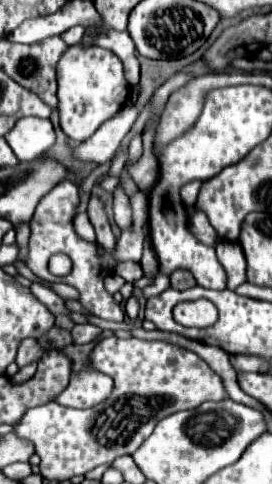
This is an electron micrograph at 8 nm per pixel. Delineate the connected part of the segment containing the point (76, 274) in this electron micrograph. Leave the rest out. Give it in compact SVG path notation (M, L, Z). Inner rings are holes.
M63 180L59 182L51 192L47 192L41 202L35 208L35 214L31 218L31 238L29 238L29 254L25 258L25 266L39 278L49 280L49 282L65 282L73 288L79 290L79 302L85 310L89 310L93 316L99 316L103 320L113 320L113 322L123 322L125 312L121 310L121 306L113 300L113 296L103 288L103 278L109 274L107 270L113 270L115 260L129 260L129 248L121 246L117 240L117 250L115 254L107 254L104 248L101 248L97 242L85 242L81 240L75 230L73 230L73 216L75 216L75 208L79 204L79 188L75 182L71 180ZM63 252L73 260L73 270L67 276L53 276L47 270L47 262L53 254Z

